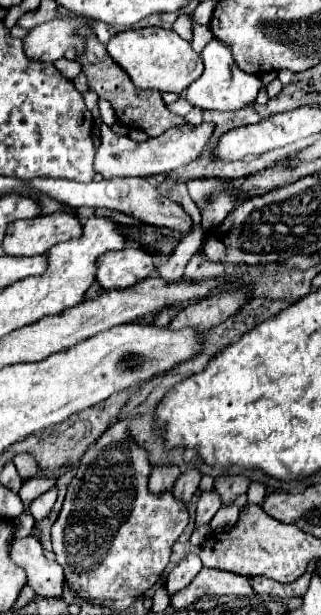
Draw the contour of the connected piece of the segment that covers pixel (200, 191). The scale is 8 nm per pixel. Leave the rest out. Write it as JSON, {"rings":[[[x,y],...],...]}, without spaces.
{"rings":[[[193,179],[187,183],[189,195],[201,211],[201,227],[205,233],[211,233],[215,227],[221,225],[223,217],[235,207],[235,199],[225,195],[225,181],[221,179]]]}

